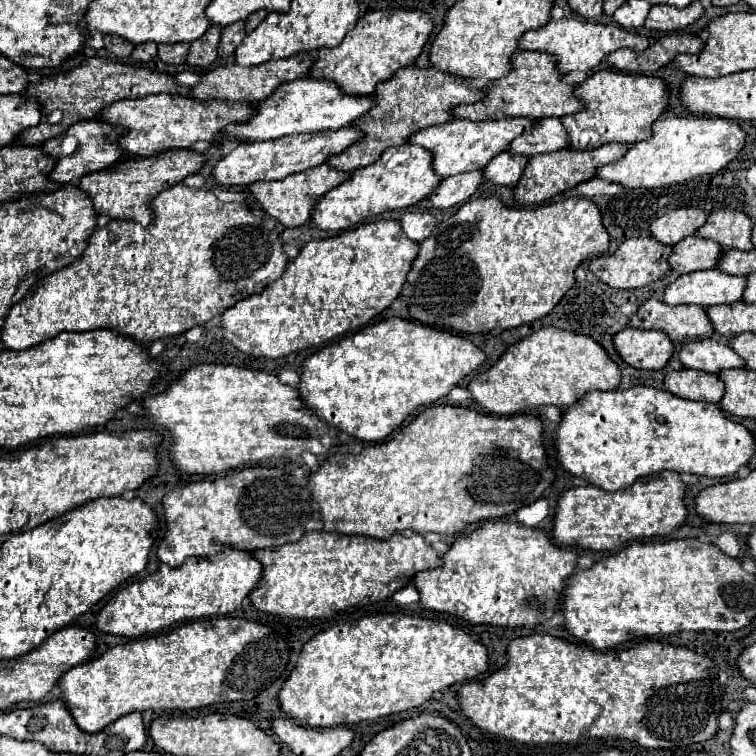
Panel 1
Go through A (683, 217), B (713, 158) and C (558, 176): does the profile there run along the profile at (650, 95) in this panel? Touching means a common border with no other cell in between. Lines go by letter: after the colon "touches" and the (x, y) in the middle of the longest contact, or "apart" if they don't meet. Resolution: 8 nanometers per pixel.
A: apart
B: touches (650, 132)
C: touches (599, 146)

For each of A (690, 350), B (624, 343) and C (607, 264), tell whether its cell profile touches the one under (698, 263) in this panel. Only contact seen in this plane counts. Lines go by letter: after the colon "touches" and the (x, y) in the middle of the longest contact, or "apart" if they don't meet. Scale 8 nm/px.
A: apart
B: apart
C: touches (668, 259)

